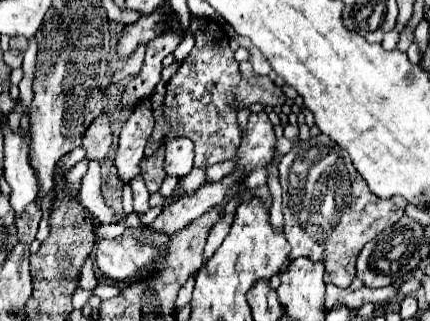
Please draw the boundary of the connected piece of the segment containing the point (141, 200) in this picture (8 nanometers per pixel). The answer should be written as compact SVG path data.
M137 175L133 181L131 181L131 189L133 189L133 207L135 207L135 213L147 213L149 211L149 191L143 183L143 177Z

